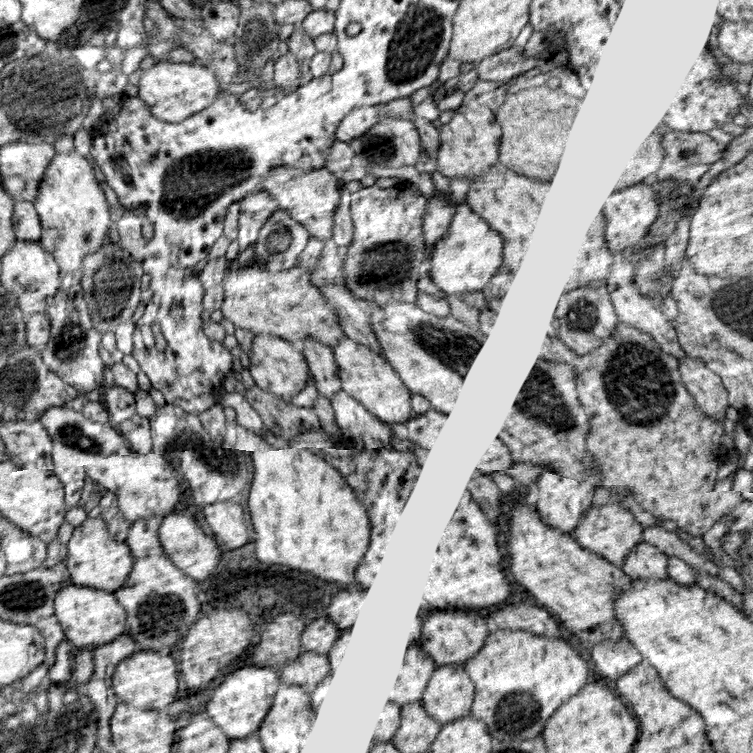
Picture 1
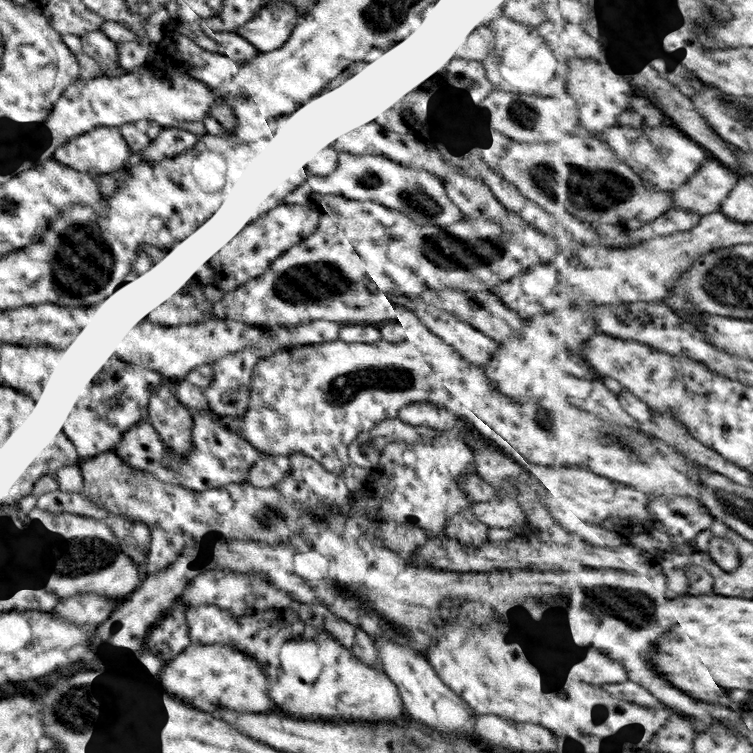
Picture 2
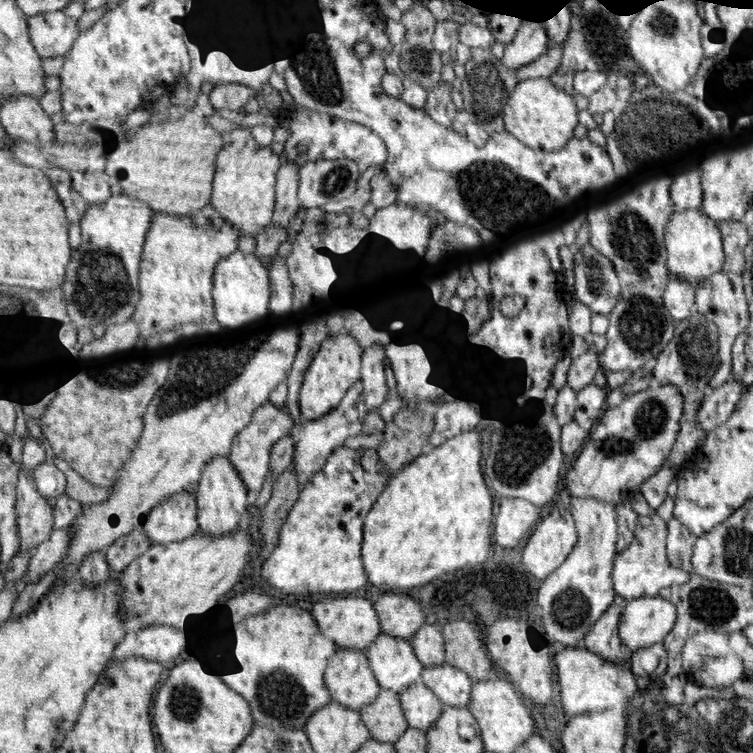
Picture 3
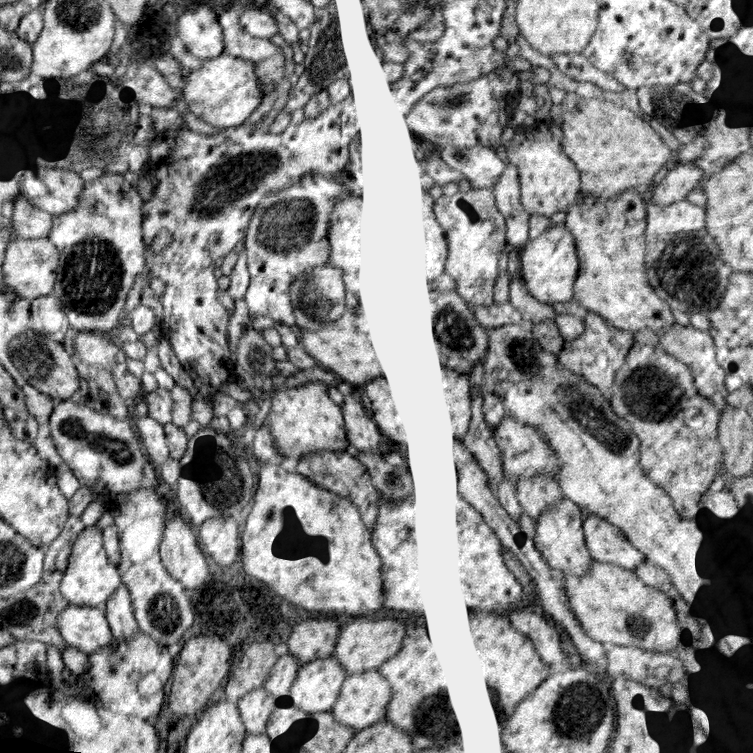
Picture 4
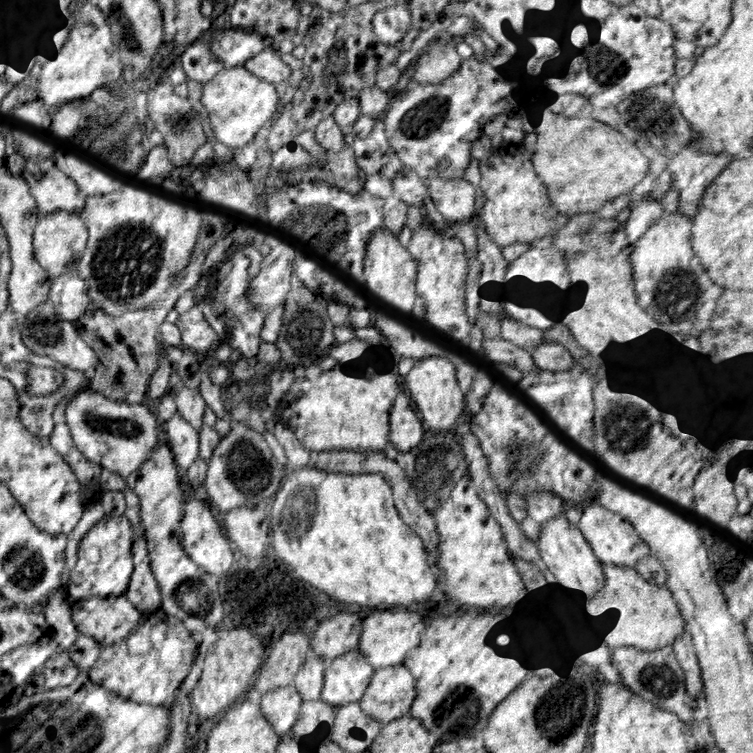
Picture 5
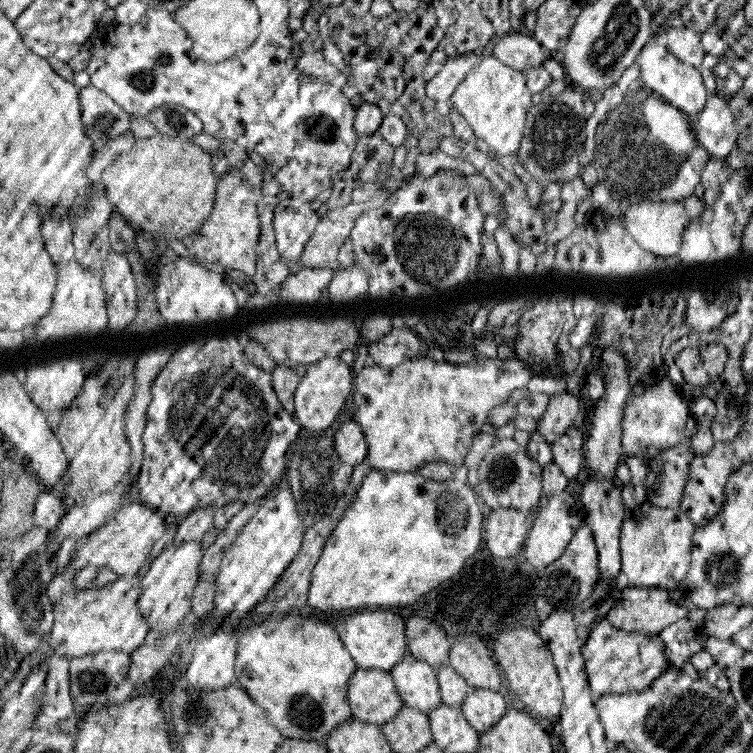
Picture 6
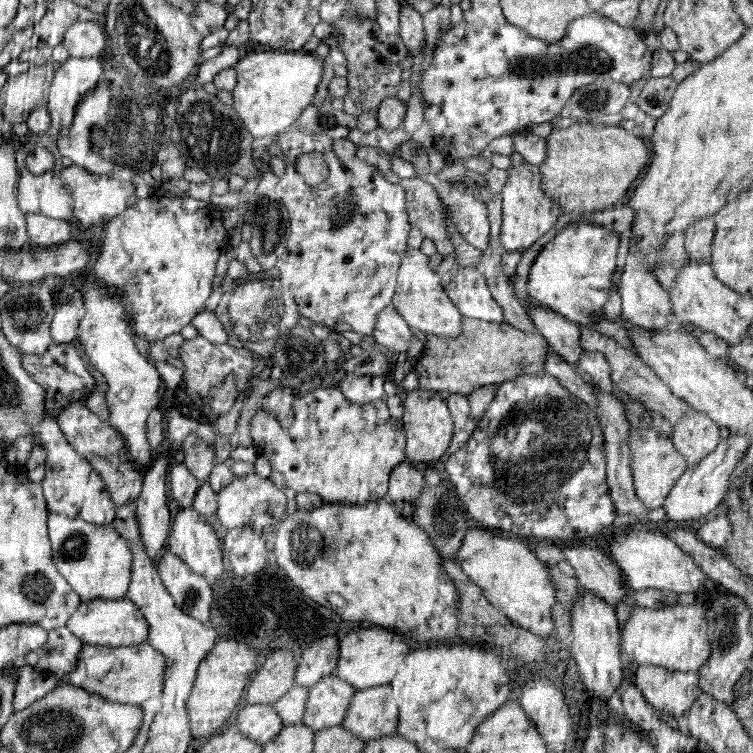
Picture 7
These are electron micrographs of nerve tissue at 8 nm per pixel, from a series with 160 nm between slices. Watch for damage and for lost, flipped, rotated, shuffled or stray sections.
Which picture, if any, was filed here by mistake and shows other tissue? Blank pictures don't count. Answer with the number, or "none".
2

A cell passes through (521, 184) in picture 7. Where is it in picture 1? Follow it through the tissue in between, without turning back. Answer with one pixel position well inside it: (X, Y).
(471, 142)

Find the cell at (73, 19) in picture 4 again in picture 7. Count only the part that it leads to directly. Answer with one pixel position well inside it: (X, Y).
(74, 78)

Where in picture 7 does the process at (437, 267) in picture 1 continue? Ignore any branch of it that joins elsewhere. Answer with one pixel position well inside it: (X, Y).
(572, 276)

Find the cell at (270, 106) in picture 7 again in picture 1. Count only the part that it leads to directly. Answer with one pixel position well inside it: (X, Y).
(173, 92)

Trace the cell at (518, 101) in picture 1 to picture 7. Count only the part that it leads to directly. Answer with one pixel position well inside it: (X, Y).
(589, 168)

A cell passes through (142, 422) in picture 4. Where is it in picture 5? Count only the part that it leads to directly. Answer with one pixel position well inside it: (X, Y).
(184, 441)

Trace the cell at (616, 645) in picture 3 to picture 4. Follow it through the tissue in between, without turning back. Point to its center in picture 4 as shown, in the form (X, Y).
(118, 608)

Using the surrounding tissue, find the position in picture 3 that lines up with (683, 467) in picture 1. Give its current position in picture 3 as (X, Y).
(81, 425)

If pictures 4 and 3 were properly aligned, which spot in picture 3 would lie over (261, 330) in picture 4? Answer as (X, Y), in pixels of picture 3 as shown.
(448, 293)

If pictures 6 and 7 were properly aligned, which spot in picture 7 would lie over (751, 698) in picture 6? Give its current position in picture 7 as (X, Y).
(0, 708)

